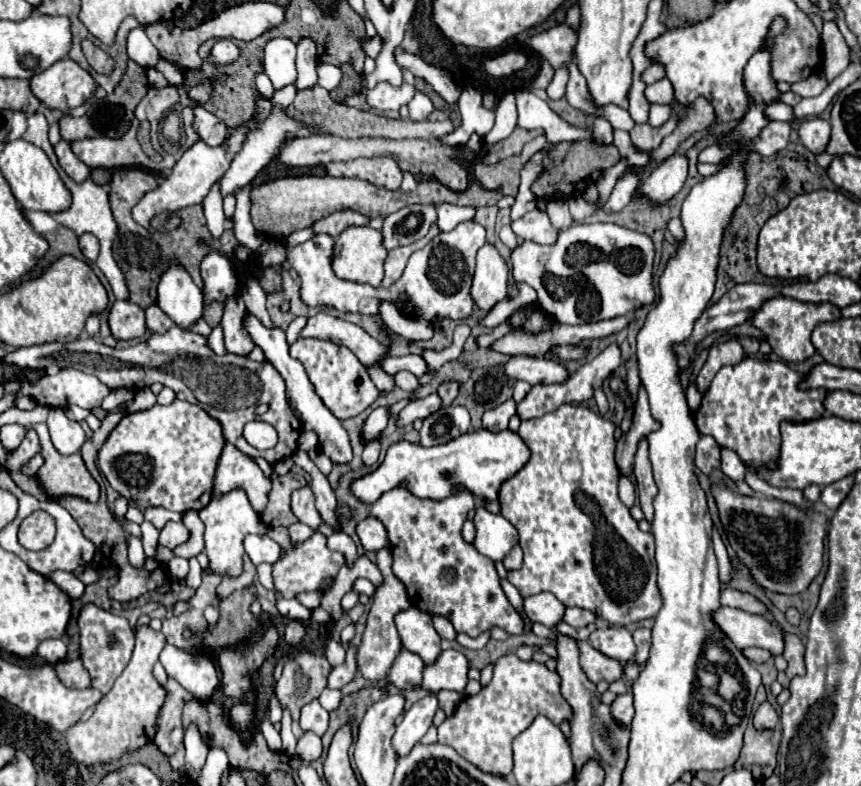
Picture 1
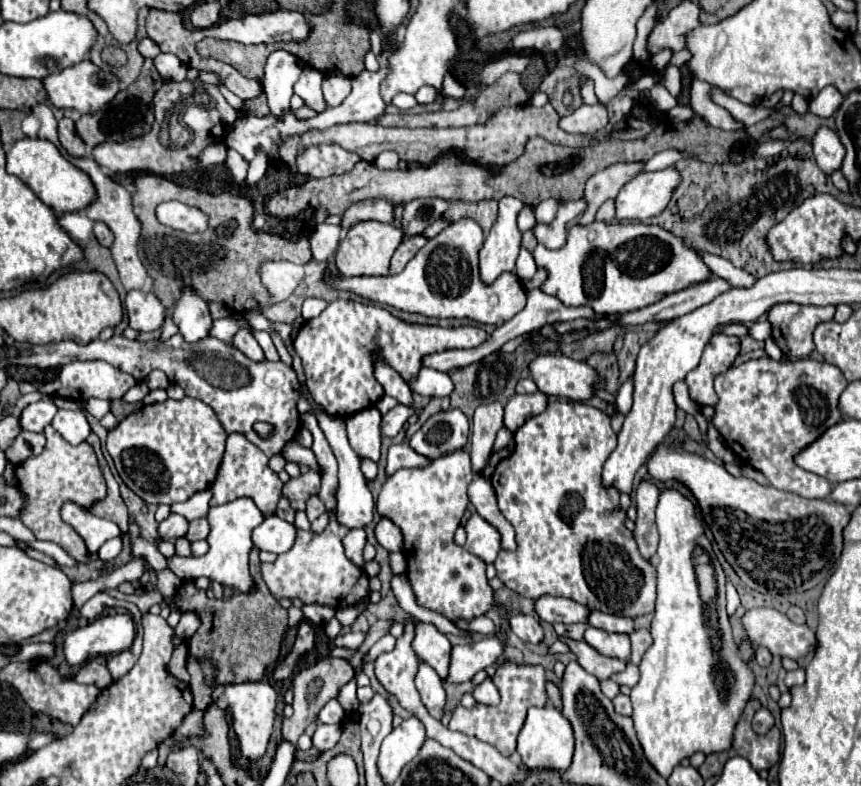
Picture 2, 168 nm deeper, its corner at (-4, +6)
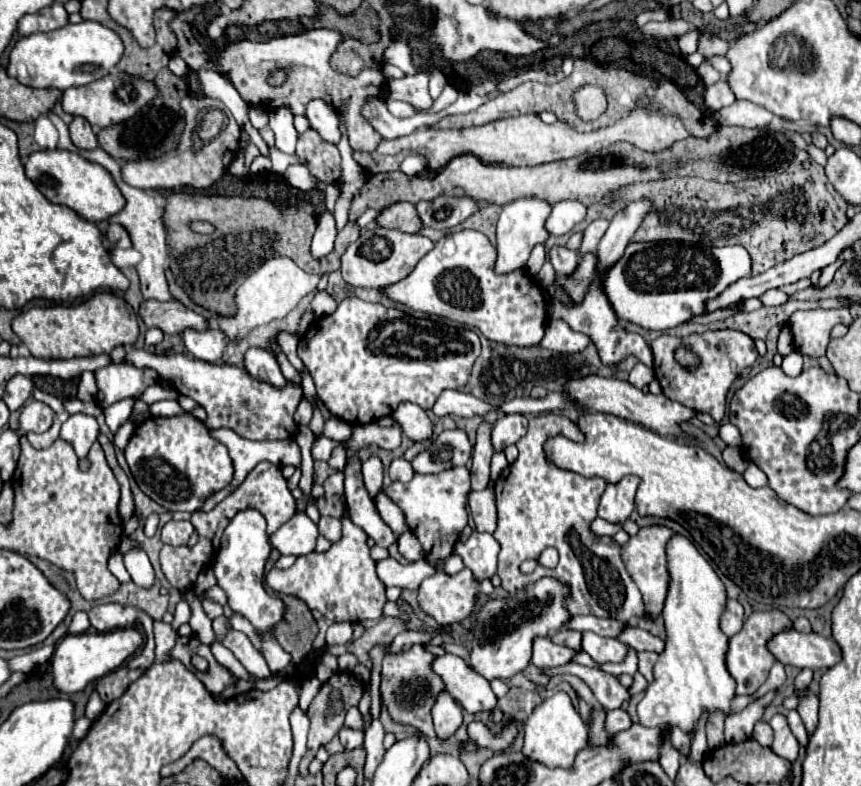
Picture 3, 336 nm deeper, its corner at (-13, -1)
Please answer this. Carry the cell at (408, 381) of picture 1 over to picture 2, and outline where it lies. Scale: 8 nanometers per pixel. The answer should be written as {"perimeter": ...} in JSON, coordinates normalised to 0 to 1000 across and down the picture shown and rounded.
{"perimeter":[[[490,467],[483,485],[476,487],[476,495],[495,505],[520,505],[527,497],[527,487],[520,475]]]}

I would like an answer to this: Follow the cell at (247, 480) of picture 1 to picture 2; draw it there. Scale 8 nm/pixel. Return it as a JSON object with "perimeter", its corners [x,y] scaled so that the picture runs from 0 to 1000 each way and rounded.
{"perimeter":[[[265,553],[262,576],[260,576],[253,602],[256,602],[256,607],[246,617],[249,632],[246,632],[244,642],[260,642],[276,632],[290,632],[300,642],[300,648],[304,650],[307,658],[314,658],[321,653],[321,640],[323,640],[330,615],[325,612],[323,602],[318,602],[311,594],[311,581],[297,566],[293,566],[288,559],[283,559],[283,553]]]}

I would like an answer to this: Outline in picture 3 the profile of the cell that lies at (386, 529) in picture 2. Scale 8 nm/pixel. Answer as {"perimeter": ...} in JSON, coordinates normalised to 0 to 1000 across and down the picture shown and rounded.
{"perimeter":[[[475,674],[463,682],[461,695],[463,695],[466,707],[470,707],[475,715],[482,715],[482,712],[489,712],[489,710],[491,710],[491,705],[489,705],[489,692],[484,690],[484,684],[482,684]]]}

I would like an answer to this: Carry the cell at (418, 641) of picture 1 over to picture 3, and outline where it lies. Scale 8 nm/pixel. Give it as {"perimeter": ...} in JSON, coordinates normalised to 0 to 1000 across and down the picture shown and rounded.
{"perimeter":[[[517,830],[501,842],[501,852],[512,860],[517,878],[547,908],[559,903],[573,903],[577,885],[573,883],[568,868],[552,858],[540,840],[528,832]]]}

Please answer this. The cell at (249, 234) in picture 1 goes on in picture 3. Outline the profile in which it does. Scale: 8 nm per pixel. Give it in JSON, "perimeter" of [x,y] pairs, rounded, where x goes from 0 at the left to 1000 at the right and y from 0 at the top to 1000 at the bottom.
{"perimeter":[[[231,89],[229,99],[220,102],[220,109],[222,109],[222,115],[231,115],[231,117],[236,117],[243,125],[257,127],[268,140],[268,145],[273,148],[278,160],[292,173],[292,181],[301,188],[301,193],[305,198],[312,198],[312,188],[310,188],[308,178],[303,176],[301,165],[296,165],[292,160],[292,155],[289,155],[289,148],[287,148],[289,135],[282,130],[282,125],[273,115],[273,109],[261,97],[247,92],[247,89]]]}

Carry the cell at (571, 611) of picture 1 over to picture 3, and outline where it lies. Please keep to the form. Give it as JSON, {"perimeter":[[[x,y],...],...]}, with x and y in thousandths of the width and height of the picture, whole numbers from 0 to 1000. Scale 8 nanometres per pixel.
{"perimeter":[[[726,796],[719,807],[719,814],[728,822],[733,822],[735,827],[744,830],[744,827],[758,827],[758,830],[768,830],[770,827],[770,814],[758,809],[756,804],[742,799],[742,796]]]}

